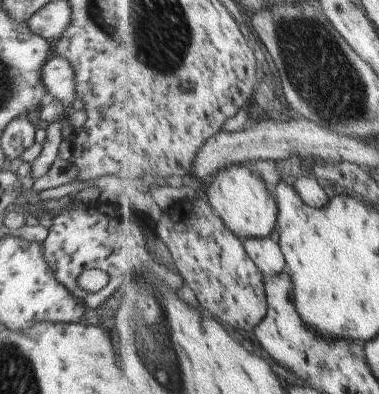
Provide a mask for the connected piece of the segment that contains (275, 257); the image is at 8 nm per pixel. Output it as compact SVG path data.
M267 238L245 239L247 252L257 263L263 275L281 275L287 271L287 261L280 243Z

